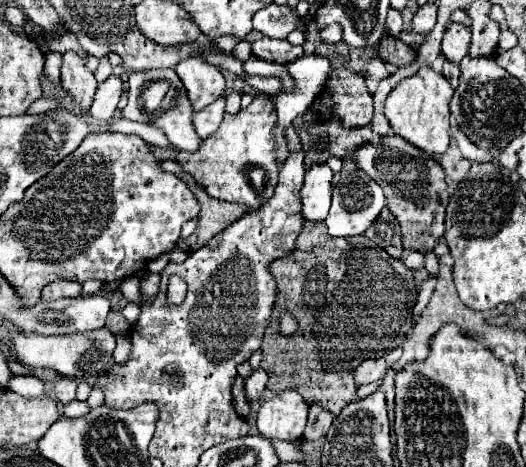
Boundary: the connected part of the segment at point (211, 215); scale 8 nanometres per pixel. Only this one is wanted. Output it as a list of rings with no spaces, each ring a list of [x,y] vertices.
[[[182,175],[182,179],[192,189],[192,193],[196,195],[196,199],[200,203],[200,217],[198,219],[202,223],[198,223],[196,231],[188,237],[188,241],[178,243],[176,247],[184,249],[184,251],[194,251],[196,247],[204,245],[210,237],[214,237],[216,233],[224,231],[228,225],[232,225],[234,221],[238,221],[240,217],[246,215],[244,207],[206,195],[206,191],[190,175]]]

